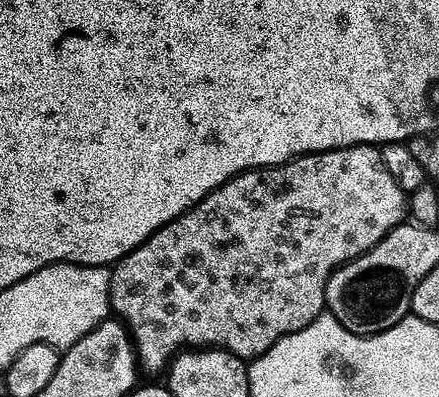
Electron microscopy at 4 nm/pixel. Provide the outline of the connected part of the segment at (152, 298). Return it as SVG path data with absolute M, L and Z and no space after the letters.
M362 144L356 148L342 148L336 152L318 152L312 156L298 156L280 168L259 168L256 172L242 172L225 186L209 194L195 208L190 208L181 218L166 224L160 232L154 232L137 251L114 265L111 273L111 310L122 320L130 332L139 357L139 367L151 376L166 373L173 361L184 350L221 348L232 352L240 361L254 362L269 349L277 346L281 338L305 330L311 323L324 315L327 308L327 287L330 278L340 267L361 258L384 240L392 230L398 228L409 216L408 193L393 182L393 174L385 170L382 151L378 147Z

